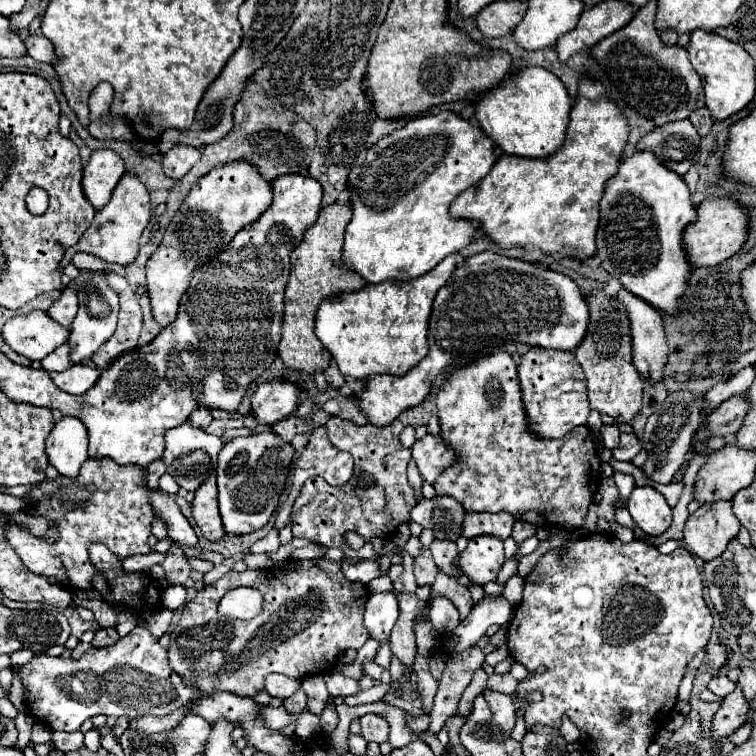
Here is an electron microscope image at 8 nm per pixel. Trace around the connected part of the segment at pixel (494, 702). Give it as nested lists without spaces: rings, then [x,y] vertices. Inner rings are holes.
[[[487,690],[485,694],[485,700],[493,712],[493,726],[497,726],[501,732],[509,734],[515,726],[515,704],[513,700],[507,696],[507,694],[499,694],[499,692],[491,692]]]

